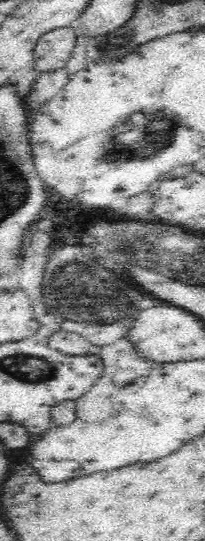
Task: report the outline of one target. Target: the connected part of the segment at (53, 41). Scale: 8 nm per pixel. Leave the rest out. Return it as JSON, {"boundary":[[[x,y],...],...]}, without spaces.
{"boundary":[[[69,27],[52,30],[44,34],[34,46],[34,57],[42,70],[66,66],[75,46],[75,33]]]}

